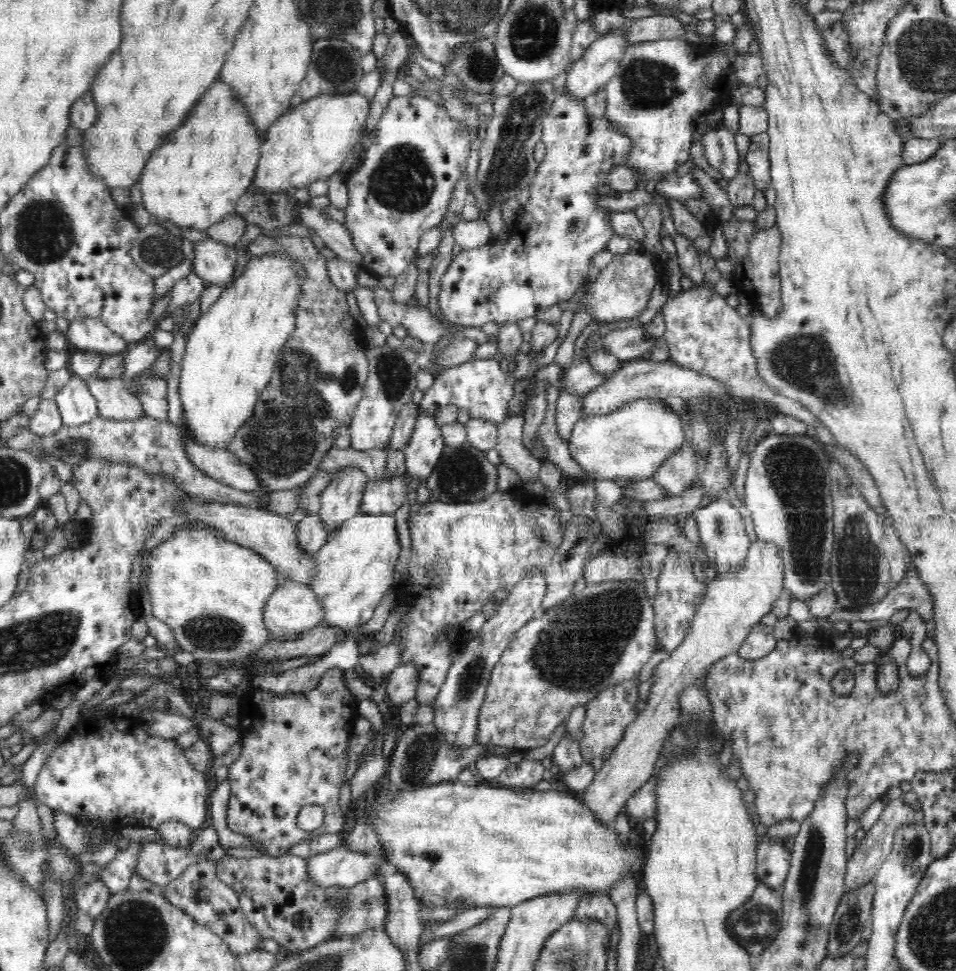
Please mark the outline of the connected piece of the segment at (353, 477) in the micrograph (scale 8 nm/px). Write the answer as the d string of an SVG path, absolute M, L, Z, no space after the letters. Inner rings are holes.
M348 467L334 474L319 494L320 519L324 521L327 534L338 530L343 522L360 513L362 494L368 478L360 469Z

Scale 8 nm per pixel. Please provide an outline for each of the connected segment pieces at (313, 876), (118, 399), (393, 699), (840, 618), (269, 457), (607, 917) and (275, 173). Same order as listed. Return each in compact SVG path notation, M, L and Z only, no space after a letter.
M346 846L319 853L306 861L308 877L314 885L347 889L382 872L382 863L387 862L384 852L362 854L352 852Z
M92 376L86 378L89 391L96 399L98 414L114 420L136 420L145 416L143 404L129 391L128 379Z
M400 664L389 676L386 687L386 701L401 706L416 698L420 683L419 670L416 664Z
M916 568L905 574L905 578L900 580L900 584L894 590L890 590L881 602L872 606L866 606L862 610L844 610L838 608L837 611L827 616L828 624L833 622L854 622L854 620L879 620L889 621L892 614L903 609L914 609L924 622L934 618L934 598L927 590L927 586L918 577Z
M266 234L258 235L253 241L247 244L247 251L251 256L266 256L266 254L287 254L292 260L297 260L301 262L302 268L305 270L305 275L301 280L301 295L299 296L297 302L297 309L295 312L295 324L294 334L292 334L289 340L286 340L282 350L280 352L280 357L278 362L274 365L274 372L272 372L272 378L268 382L268 386L262 390L260 400L256 402L254 406L254 412L252 416L238 428L238 434L228 442L228 450L232 451L236 457L239 458L244 464L248 465L252 472L258 477L258 481L264 485L264 488L269 491L275 490L288 490L304 485L312 476L317 472L317 468L320 466L322 459L326 456L328 450L333 447L332 432L334 428L338 428L342 425L342 422L347 418L352 418L352 414L358 404L360 399L364 394L364 384L368 378L368 359L366 358L366 352L358 346L356 338L350 334L350 328L352 328L352 316L350 315L350 308L346 303L347 293L338 289L334 286L331 278L329 277L327 271L327 261L326 257L316 249L314 242L310 237L306 236L277 236L277 237L267 237Z
M606 892L584 895L573 914L577 920L594 920L607 928L608 937L617 924L617 908Z
M352 92L322 94L296 105L270 126L261 144L253 185L263 194L290 193L336 173L354 144L362 139L370 101L366 96Z

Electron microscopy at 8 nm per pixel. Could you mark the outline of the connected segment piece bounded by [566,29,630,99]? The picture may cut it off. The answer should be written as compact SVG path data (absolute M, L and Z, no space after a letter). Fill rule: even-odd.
M618 29L599 35L584 56L568 68L568 91L584 99L602 90L618 71L629 46L626 35Z

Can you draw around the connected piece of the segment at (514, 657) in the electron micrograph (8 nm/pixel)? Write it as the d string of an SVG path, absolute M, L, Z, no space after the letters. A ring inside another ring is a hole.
M606 580L600 584L587 584L586 588L579 593L574 593L567 600L561 604L548 608L544 615L537 615L532 620L529 620L524 626L520 627L514 633L512 642L506 647L502 653L500 661L490 676L490 683L486 689L486 694L481 704L481 709L478 717L477 733L475 736L476 744L486 744L486 746L504 746L511 751L524 751L538 746L548 744L550 736L554 734L554 730L570 716L570 713L576 706L585 705L587 702L594 700L602 690L616 686L616 684L624 684L626 681L633 680L639 676L642 667L648 664L650 656L658 650L656 642L656 625L655 625L655 611L653 610L652 600L648 597L644 585L640 586L635 580L614 580L610 582Z

